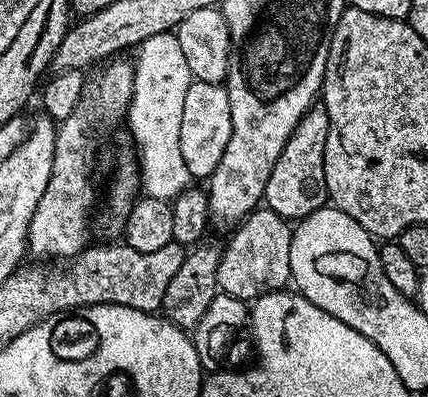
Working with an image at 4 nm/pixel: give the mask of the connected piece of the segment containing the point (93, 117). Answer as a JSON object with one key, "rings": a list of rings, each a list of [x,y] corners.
{"rings":[[[117,56],[106,61],[96,71],[98,74],[94,78],[93,75],[86,77],[83,96],[79,96],[75,112],[60,119],[51,180],[47,180],[47,192],[43,192],[43,200],[39,200],[39,208],[35,208],[35,216],[29,225],[27,250],[30,255],[37,257],[34,259],[49,260],[49,257],[53,257],[72,260],[86,249],[90,241],[91,219],[95,214],[93,201],[97,198],[97,190],[93,187],[97,149],[101,146],[101,138],[108,136],[112,126],[120,122],[122,125],[133,98],[133,62],[123,57]]]}

